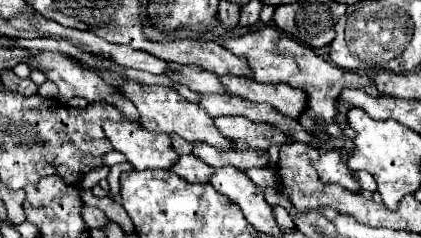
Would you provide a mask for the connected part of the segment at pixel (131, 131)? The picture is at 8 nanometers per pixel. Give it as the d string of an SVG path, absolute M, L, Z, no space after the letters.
M104 123L106 137L112 147L128 157L128 161L144 171L144 169L164 169L170 171L180 155L174 151L172 141L166 133L150 133L138 123Z

